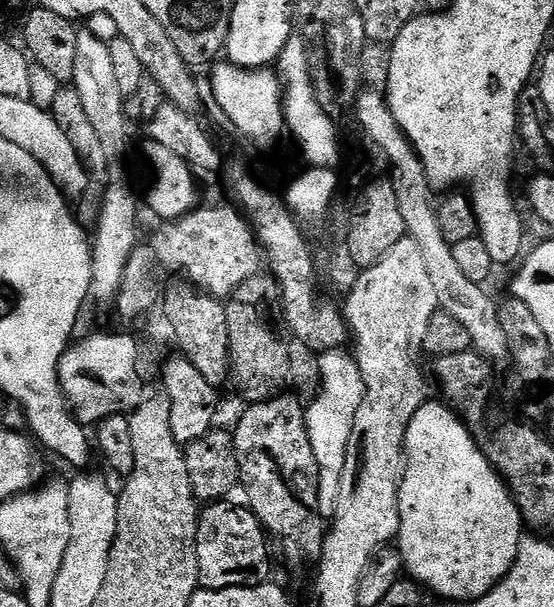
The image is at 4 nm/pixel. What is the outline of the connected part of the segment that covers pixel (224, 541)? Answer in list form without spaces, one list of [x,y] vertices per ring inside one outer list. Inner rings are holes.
[[[216,500],[199,511],[194,531],[200,586],[205,590],[261,586],[269,581],[272,566],[268,563],[270,542],[266,531],[247,505],[235,506],[232,500]]]

